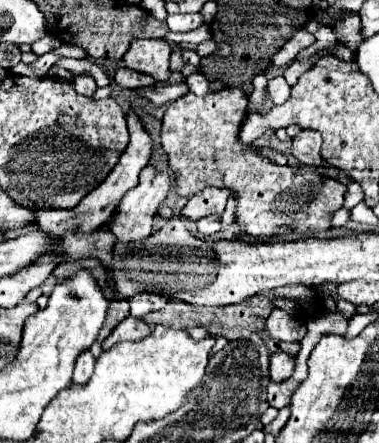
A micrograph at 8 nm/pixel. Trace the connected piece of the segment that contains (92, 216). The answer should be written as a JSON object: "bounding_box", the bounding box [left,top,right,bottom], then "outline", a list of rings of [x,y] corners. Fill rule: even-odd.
{"bounding_box":[36,111,152,241],"outline":[[[130,111],[130,115],[128,115],[128,131],[130,131],[130,143],[128,143],[126,151],[122,153],[118,165],[112,169],[112,173],[106,177],[106,181],[102,185],[98,185],[98,189],[88,193],[74,209],[42,209],[42,211],[38,211],[38,221],[36,221],[38,229],[44,231],[52,241],[60,241],[66,233],[78,233],[78,231],[92,233],[92,231],[104,227],[112,219],[122,195],[138,185],[138,175],[150,161],[152,139],[144,131],[144,127],[134,111]]]}

